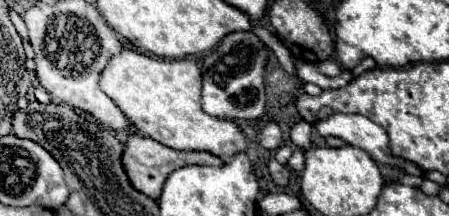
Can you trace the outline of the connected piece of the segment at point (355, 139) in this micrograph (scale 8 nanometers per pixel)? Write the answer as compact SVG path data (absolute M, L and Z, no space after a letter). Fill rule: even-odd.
M334 112L326 120L318 120L316 130L324 138L326 136L338 136L346 144L366 150L380 164L388 164L388 166L398 168L406 174L422 176L422 170L414 162L408 162L408 160L394 156L390 152L386 130L380 124L372 122L370 118L364 118L360 114Z

